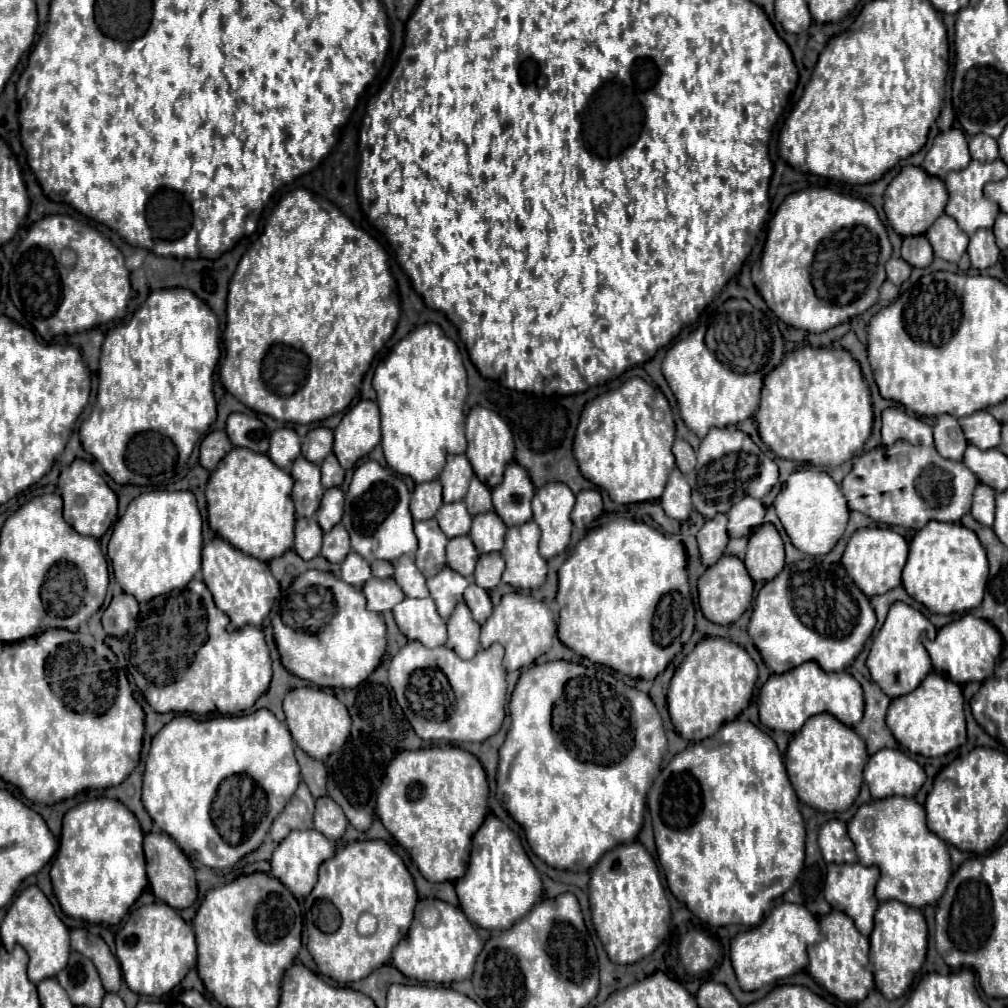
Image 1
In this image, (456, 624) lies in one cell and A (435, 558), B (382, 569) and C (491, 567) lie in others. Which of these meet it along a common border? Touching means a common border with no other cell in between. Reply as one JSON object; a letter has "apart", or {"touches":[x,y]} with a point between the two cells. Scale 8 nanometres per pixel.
{"A":"apart","B":"apart","C":"apart"}

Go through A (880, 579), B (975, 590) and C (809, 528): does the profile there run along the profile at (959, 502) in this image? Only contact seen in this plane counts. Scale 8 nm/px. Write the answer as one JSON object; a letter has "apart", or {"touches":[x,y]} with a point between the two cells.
{"A":{"touches":[883,525]},"B":{"touches":[936,520]},"C":{"touches":[845,497]}}

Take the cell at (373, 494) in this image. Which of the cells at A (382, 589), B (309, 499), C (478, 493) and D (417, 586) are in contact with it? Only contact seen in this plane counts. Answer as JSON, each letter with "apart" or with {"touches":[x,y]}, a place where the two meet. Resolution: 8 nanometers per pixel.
{"A":"apart","B":"apart","C":"apart","D":{"touches":[403,554]}}

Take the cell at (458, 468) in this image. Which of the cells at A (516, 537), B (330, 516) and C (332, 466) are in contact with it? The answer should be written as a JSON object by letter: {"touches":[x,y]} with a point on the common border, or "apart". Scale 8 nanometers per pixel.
{"A":"apart","B":"apart","C":"apart"}

